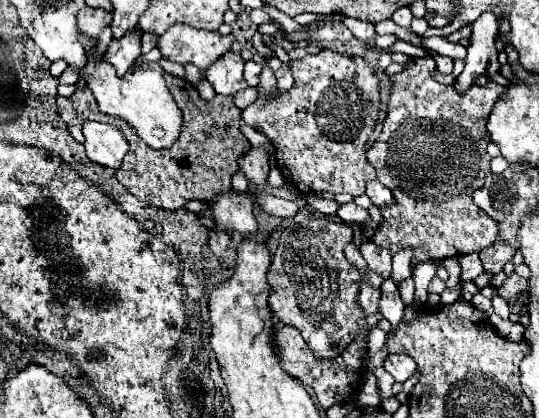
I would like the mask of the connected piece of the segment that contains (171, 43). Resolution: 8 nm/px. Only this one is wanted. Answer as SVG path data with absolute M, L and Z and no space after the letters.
M173 25L159 37L159 51L165 59L175 63L193 63L205 71L217 57L229 51L233 35L219 35L219 31L189 29L189 25Z

